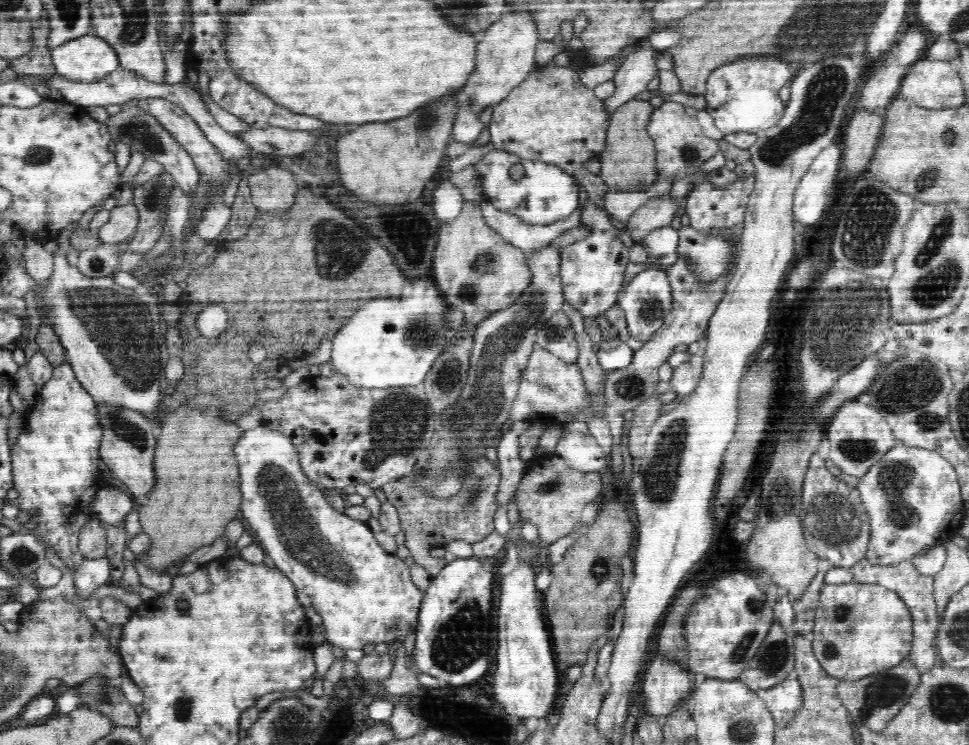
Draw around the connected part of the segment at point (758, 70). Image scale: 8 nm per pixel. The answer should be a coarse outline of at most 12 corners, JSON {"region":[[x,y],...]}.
{"region":[[778,55],[713,69],[705,110],[722,134],[778,124],[795,74]]}

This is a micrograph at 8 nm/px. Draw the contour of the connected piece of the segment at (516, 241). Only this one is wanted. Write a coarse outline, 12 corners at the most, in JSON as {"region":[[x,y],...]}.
{"region":[[587,192],[578,208],[552,224],[526,224],[483,201],[483,216],[506,242],[527,257],[582,222]]}

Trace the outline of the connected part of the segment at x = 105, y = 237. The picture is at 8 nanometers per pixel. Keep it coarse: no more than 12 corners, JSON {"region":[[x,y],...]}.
{"region":[[132,201],[114,207],[96,235],[103,244],[133,236],[139,211]]}

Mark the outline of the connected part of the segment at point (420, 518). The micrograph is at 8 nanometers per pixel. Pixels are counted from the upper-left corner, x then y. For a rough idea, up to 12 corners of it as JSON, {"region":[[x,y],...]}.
{"region":[[476,463],[445,499],[410,475],[383,484],[405,545],[436,576],[430,550],[494,531],[501,469]]}

